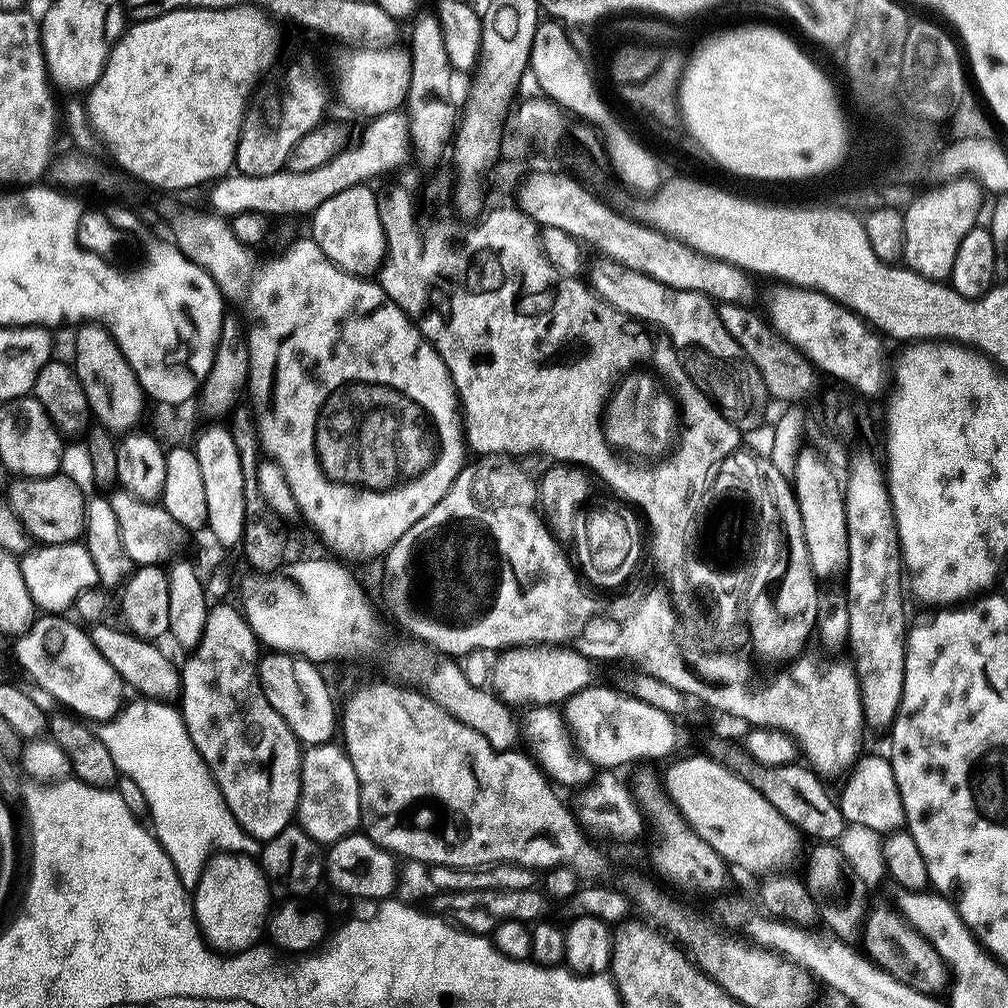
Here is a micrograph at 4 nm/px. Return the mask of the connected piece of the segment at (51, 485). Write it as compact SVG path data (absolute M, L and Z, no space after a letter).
M64 475L12 478L8 484L8 509L29 537L40 544L65 544L71 540L79 541L83 537L86 492Z

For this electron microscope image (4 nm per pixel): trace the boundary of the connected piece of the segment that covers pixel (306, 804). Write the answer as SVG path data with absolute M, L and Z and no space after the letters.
M336 742L311 745L302 756L299 827L322 846L331 846L359 829L356 827L360 824L360 808L362 797L358 774L354 774L347 751Z

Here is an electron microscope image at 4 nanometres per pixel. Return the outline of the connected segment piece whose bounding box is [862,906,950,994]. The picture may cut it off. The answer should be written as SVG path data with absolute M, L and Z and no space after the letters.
M895 907L876 908L867 913L862 921L862 932L864 930L863 951L872 963L888 972L898 982L910 986L919 992L929 994L940 994L940 991L950 981L950 969L940 955L926 942L922 934L918 934L911 924L900 915Z

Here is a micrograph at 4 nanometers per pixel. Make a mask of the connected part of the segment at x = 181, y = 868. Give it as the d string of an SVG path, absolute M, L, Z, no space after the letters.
M129 699L111 720L103 721L98 731L110 758L114 758L117 773L130 777L146 794L154 835L174 862L182 886L195 889L215 853L259 857L261 841L250 835L226 806L208 763L198 754L186 730L179 707L163 699L135 699Z

